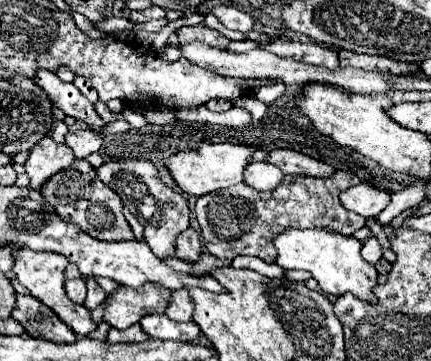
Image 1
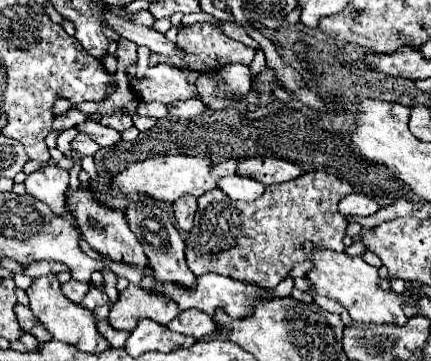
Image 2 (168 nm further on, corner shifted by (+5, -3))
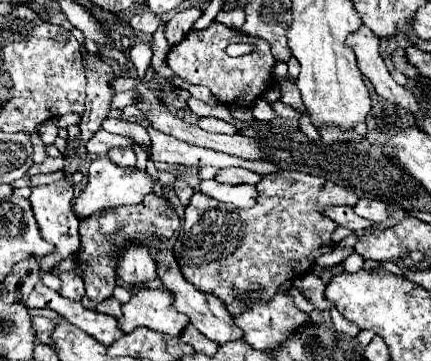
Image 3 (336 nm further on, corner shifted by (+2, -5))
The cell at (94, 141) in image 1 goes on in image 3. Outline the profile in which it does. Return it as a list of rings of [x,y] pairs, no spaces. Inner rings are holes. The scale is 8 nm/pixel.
[[[100,131],[100,133],[94,133],[92,141],[88,141],[86,145],[86,151],[92,153],[92,155],[106,155],[112,147],[134,147],[136,143],[130,139],[130,137],[122,137],[122,135],[114,135],[114,133],[108,133],[108,131]]]

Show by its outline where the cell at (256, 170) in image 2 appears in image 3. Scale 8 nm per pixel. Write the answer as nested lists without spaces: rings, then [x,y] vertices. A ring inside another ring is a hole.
[[[228,167],[228,169],[218,169],[216,173],[216,181],[224,183],[224,185],[242,185],[242,183],[250,183],[256,185],[260,181],[262,175],[256,175],[252,171],[240,169],[240,167]]]

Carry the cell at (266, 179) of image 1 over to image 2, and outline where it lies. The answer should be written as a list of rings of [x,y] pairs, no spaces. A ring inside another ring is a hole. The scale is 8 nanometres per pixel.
[[[245,175],[223,177],[219,179],[217,187],[225,191],[231,199],[239,199],[239,201],[255,201],[265,193],[265,185],[261,181]]]

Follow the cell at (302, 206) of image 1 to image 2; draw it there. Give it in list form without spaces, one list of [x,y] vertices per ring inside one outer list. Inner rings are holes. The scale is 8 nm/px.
[[[313,171],[293,181],[269,185],[261,199],[255,199],[249,203],[231,201],[223,191],[213,189],[209,191],[209,195],[201,195],[201,199],[197,199],[199,209],[195,213],[195,225],[185,239],[187,265],[195,275],[219,273],[219,275],[227,275],[239,281],[253,281],[261,287],[275,287],[281,279],[285,279],[285,275],[291,271],[295,263],[305,259],[305,255],[301,255],[301,249],[299,249],[301,243],[313,241],[317,245],[323,245],[335,251],[345,249],[343,237],[345,237],[345,229],[349,221],[339,215],[337,203],[347,193],[349,193],[349,183],[325,171]]]

